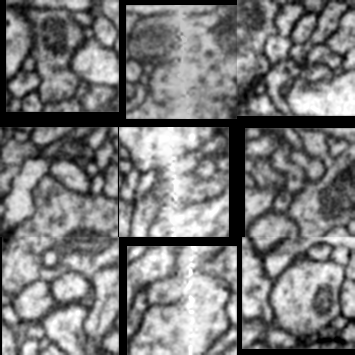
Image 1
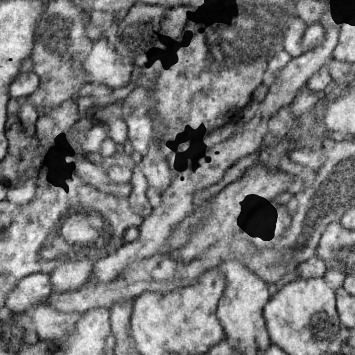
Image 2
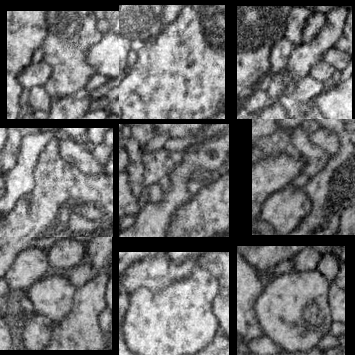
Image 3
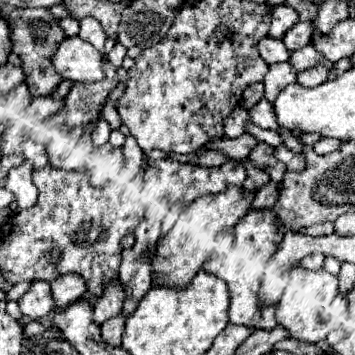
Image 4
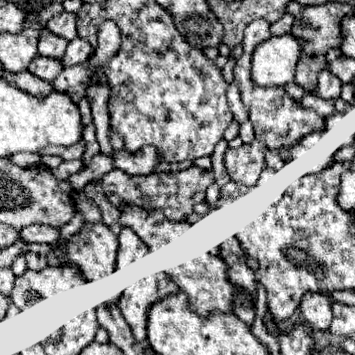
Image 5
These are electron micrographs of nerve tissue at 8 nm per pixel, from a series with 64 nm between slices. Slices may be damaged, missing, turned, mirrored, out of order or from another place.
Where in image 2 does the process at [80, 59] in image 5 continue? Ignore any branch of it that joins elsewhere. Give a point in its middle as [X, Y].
[280, 61]

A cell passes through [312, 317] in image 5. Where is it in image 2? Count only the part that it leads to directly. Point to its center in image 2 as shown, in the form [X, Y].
[69, 276]

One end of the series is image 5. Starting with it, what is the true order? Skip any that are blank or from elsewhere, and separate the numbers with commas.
5, 4, 1, 3, 2

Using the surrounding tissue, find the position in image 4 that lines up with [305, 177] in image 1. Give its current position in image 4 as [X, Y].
[293, 171]

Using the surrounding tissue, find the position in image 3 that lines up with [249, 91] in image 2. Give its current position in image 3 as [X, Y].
[252, 80]

